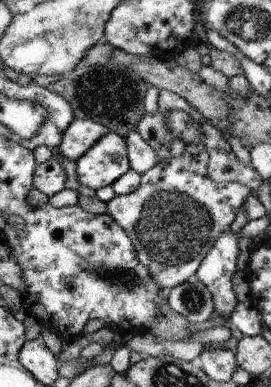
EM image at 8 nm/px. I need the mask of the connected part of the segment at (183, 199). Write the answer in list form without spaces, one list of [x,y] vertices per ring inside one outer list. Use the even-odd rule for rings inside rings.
[[[200,142],[198,145],[188,145],[182,152],[180,157],[170,158],[167,160],[159,160],[156,162],[152,169],[146,171],[141,175],[141,182],[138,187],[129,194],[126,195],[116,195],[107,204],[107,213],[112,216],[112,219],[130,236],[132,243],[136,249],[136,257],[141,264],[144,264],[154,280],[154,283],[160,288],[172,289],[184,282],[188,282],[189,279],[195,275],[200,264],[204,261],[204,258],[208,255],[208,252],[212,249],[215,241],[219,238],[220,234],[228,231],[230,225],[235,220],[238,211],[246,200],[246,197],[252,193],[252,191],[243,186],[242,184],[237,184],[236,182],[226,182],[226,183],[216,183],[212,181],[212,178],[206,174],[206,167],[208,163],[209,153],[205,148],[205,145]]]

